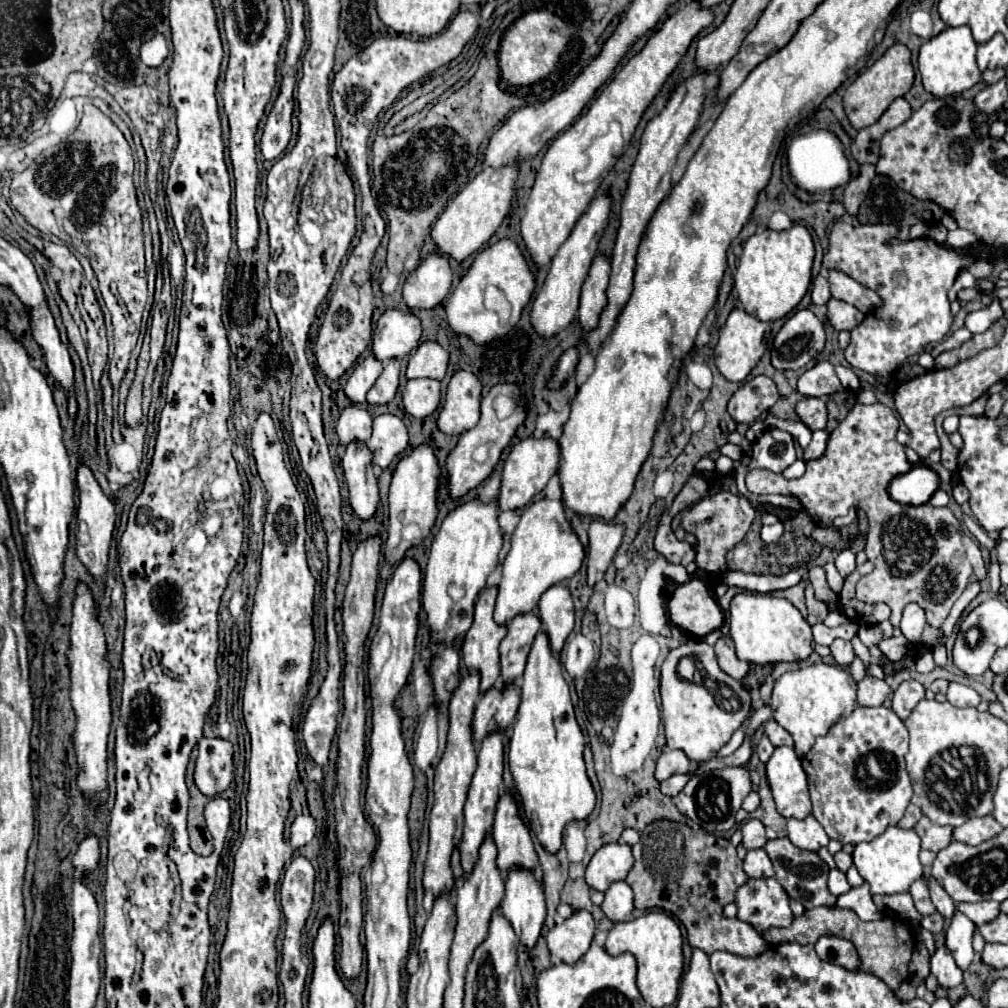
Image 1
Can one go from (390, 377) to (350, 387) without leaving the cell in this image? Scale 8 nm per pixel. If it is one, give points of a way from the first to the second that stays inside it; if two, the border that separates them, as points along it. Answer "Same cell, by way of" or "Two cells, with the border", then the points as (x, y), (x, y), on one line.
Two cells, with the border (366, 405), (367, 392), (371, 390), (371, 388), (375, 385), (377, 378), (379, 378), (379, 376), (383, 373), (384, 365)

